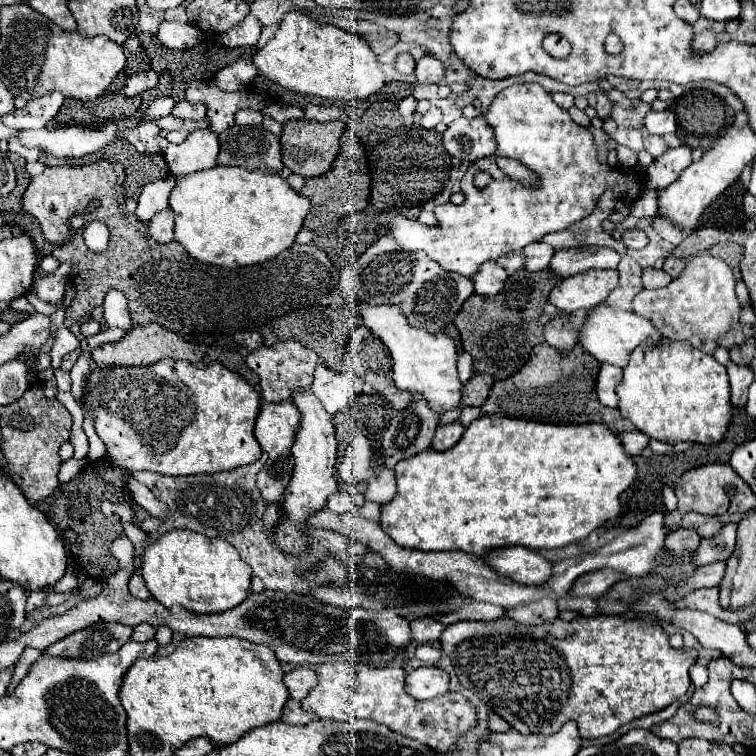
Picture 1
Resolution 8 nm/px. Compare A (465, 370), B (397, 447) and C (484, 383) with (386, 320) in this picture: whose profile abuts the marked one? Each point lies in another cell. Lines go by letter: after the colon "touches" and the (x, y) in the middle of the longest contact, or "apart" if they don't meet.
A: touches (457, 371)
B: touches (429, 407)
C: touches (462, 395)

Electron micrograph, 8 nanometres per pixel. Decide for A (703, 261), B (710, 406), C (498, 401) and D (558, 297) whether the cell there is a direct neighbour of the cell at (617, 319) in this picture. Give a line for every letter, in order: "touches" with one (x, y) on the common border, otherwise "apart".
A: touches (649, 321)
B: touches (637, 346)
C: touches (589, 353)
D: touches (595, 306)

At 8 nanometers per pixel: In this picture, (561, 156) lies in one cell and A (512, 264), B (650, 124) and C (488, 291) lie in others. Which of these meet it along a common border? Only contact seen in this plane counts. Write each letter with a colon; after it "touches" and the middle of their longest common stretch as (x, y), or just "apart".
A: touches (509, 251)
B: apart
C: touches (483, 263)

